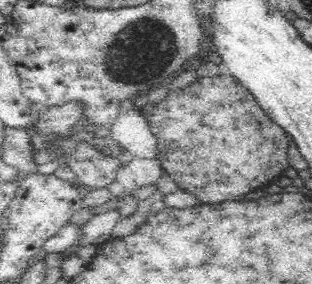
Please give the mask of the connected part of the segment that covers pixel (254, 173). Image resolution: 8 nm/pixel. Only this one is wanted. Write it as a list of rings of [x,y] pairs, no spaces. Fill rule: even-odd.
[[[219,74],[208,78],[198,77],[198,80],[194,80],[194,82],[188,84],[186,88],[168,91],[166,96],[166,98],[162,98],[162,100],[156,102],[156,104],[152,103],[150,109],[146,111],[147,125],[155,136],[157,144],[157,155],[155,158],[160,162],[163,172],[171,176],[180,189],[184,190],[184,192],[188,192],[188,194],[192,194],[198,203],[213,205],[220,204],[220,202],[224,201],[238,200],[242,194],[250,194],[250,192],[254,192],[254,190],[258,190],[258,188],[270,185],[280,176],[283,176],[284,170],[290,166],[287,156],[288,144],[292,141],[290,136],[288,136],[288,133],[286,133],[280,125],[270,120],[266,113],[262,112],[262,108],[260,108],[254,95],[250,94],[250,91],[236,80],[234,75],[228,76]]]

